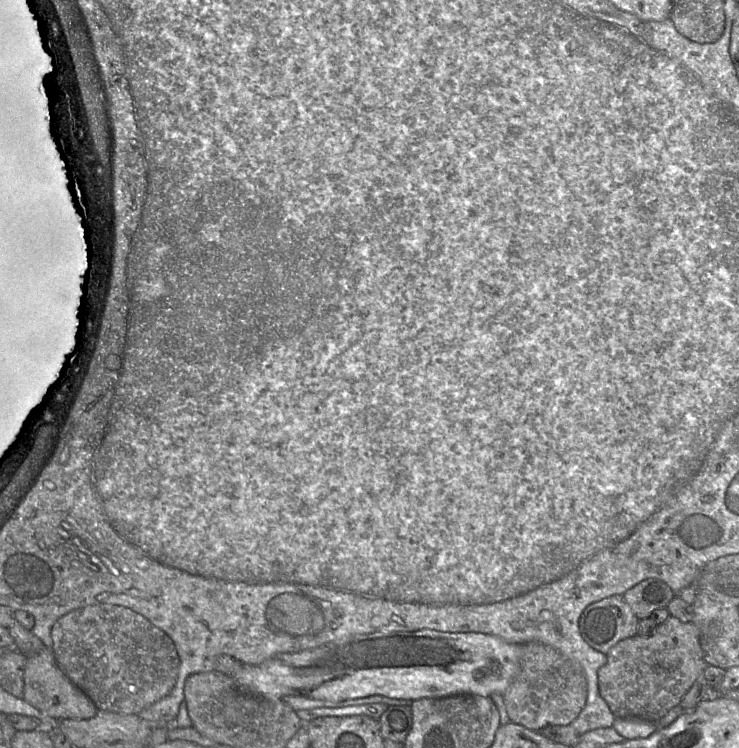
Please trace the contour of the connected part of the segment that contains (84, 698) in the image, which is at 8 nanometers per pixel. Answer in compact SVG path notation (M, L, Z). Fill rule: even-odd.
M46 647L37 654L26 658L23 699L40 711L42 725L47 725L48 721L90 719L98 711L93 701L61 671L56 663L52 649Z

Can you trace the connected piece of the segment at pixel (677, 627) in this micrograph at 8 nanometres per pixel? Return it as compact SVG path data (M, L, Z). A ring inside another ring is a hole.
M669 616L650 635L636 634L621 640L608 651L607 662L598 670L598 688L601 697L616 717L657 722L682 701L707 665L698 627L692 622L684 623Z

